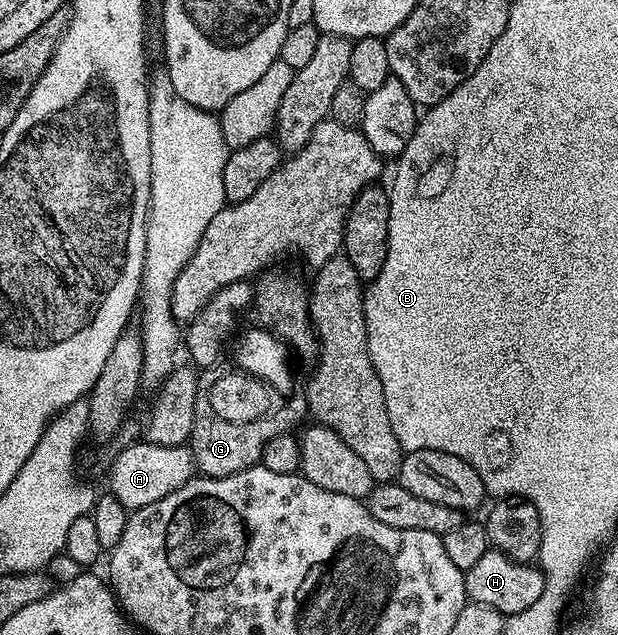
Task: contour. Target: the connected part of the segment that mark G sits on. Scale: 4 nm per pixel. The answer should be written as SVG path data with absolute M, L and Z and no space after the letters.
M201 394L196 402L196 416L200 418L200 427L193 432L190 440L195 470L201 476L221 479L247 467L257 466L266 449L266 441L295 432L297 430L295 427L299 428L305 422L304 415L306 419L309 414L307 398L294 398L289 398L287 400L289 403L285 407L277 406L262 419L250 421L248 424L236 424L234 421L226 421L215 416L211 410L207 411L206 397Z

